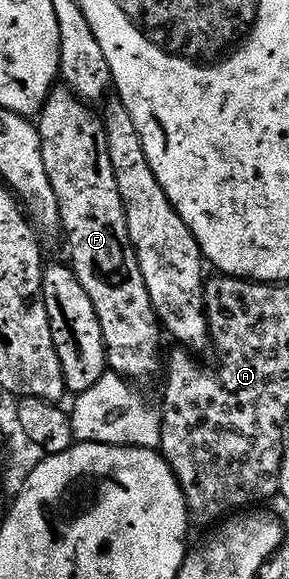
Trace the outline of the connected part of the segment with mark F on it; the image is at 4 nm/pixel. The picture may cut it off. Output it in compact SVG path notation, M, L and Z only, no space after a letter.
M67 87L53 88L48 94L48 98L44 101L44 107L38 114L38 128L40 138L42 139L42 163L46 163L46 175L50 175L50 187L54 187L54 195L58 199L58 207L60 208L60 224L59 228L64 229L64 237L68 240L68 257L72 274L78 279L78 283L82 283L82 291L86 291L86 295L90 295L90 303L94 305L94 315L98 317L98 323L102 329L102 339L104 340L104 355L106 365L113 373L119 373L125 379L133 379L132 377L148 377L156 367L156 352L160 349L160 337L162 338L162 326L156 319L156 312L150 303L150 295L146 291L146 283L140 274L140 268L136 262L136 256L132 250L132 245L128 241L128 228L126 227L126 213L122 197L118 191L118 183L114 175L114 167L110 163L110 155L106 147L106 135L104 134L104 123L99 116L96 117L91 113L89 106L81 101L71 89Z

